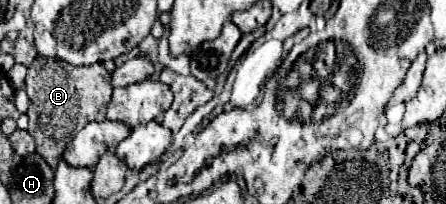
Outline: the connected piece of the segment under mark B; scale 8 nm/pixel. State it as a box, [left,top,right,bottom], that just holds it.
[26,58,112,168]

